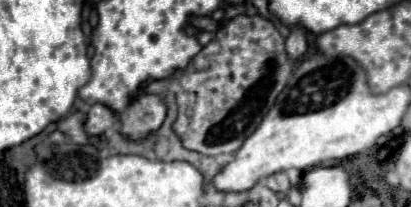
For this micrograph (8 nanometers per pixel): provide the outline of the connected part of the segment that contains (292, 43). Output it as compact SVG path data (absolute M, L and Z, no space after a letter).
M293 26L291 34L287 36L287 44L285 46L289 48L289 56L293 56L293 60L303 56L305 50L307 50L307 32L305 32L305 28Z

